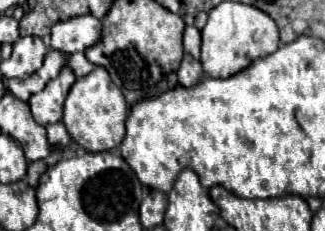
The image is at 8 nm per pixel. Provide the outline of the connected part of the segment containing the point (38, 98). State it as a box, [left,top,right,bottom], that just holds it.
[29,68,75,124]

